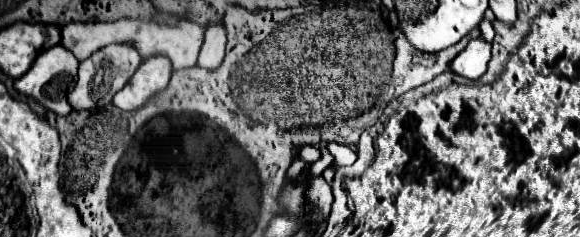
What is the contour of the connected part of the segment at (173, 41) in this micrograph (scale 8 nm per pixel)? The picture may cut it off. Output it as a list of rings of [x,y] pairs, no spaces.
[[[119,19],[119,21],[111,21],[111,23],[103,23],[103,21],[89,21],[89,23],[69,23],[63,27],[61,31],[61,45],[71,49],[73,55],[83,61],[87,59],[91,53],[95,53],[97,49],[109,45],[109,43],[133,43],[141,57],[151,57],[151,55],[165,55],[173,61],[173,69],[183,69],[189,65],[197,63],[199,57],[199,49],[203,43],[203,33],[205,29],[191,21],[191,19],[179,19],[175,25],[165,25],[165,23],[157,23],[157,21],[141,21],[141,19]]]

